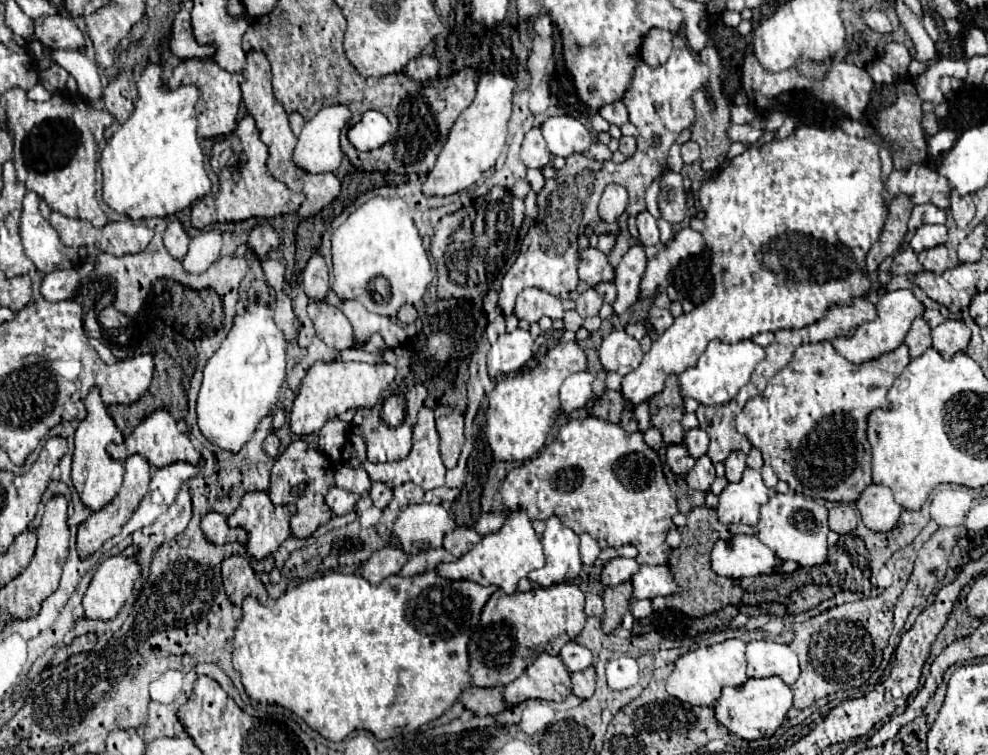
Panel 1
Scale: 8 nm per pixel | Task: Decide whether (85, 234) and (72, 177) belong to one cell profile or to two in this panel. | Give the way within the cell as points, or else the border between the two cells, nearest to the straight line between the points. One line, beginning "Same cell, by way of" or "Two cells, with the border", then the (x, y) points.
Two cells, with the border (42, 201), (45, 201), (51, 210), (59, 212), (63, 216), (88, 220), (95, 228), (103, 228), (109, 221)

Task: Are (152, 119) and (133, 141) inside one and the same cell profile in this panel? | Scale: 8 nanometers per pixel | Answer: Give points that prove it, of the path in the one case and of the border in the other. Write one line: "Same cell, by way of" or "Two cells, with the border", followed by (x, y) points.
Same cell, by way of (143, 139)

